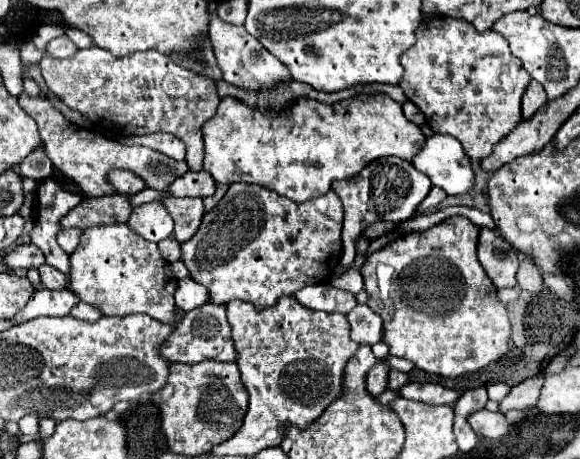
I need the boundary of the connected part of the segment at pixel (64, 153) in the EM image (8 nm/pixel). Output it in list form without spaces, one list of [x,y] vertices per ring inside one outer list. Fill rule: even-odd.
[[[20,95],[18,97],[20,107],[34,117],[34,121],[38,123],[38,131],[40,137],[44,141],[44,151],[48,155],[48,159],[52,161],[54,169],[60,171],[66,179],[74,181],[82,195],[92,197],[92,195],[108,195],[108,181],[106,175],[110,169],[128,169],[132,173],[136,173],[140,179],[144,179],[146,187],[156,189],[156,191],[166,191],[168,185],[184,175],[188,171],[188,163],[186,161],[172,161],[166,155],[152,151],[148,147],[138,147],[138,145],[122,145],[117,140],[110,139],[104,135],[98,135],[90,129],[76,127],[70,121],[64,119],[64,115],[60,111],[54,109],[54,105],[46,99],[46,97],[28,97],[28,95]]]

